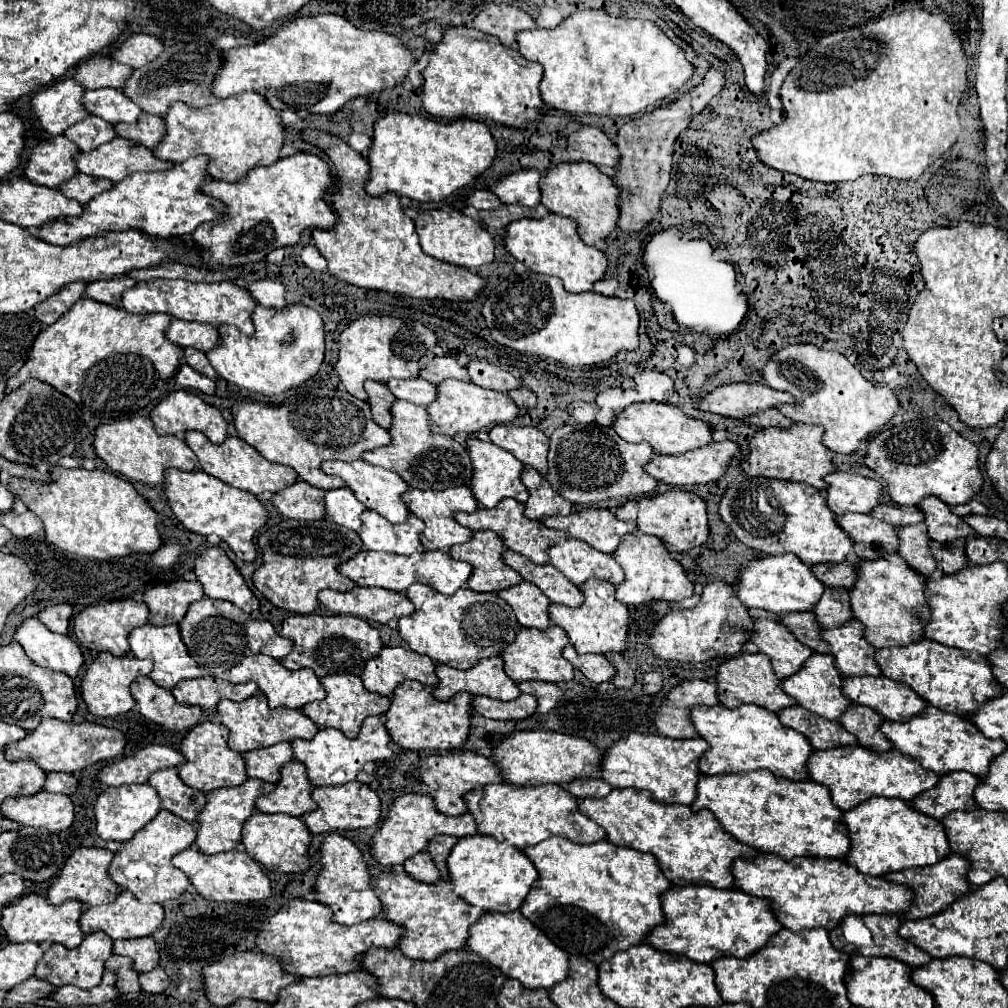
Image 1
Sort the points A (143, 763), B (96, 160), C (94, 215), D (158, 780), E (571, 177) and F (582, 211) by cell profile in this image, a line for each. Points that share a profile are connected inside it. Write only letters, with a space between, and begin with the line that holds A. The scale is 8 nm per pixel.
A
B
C
D
E F

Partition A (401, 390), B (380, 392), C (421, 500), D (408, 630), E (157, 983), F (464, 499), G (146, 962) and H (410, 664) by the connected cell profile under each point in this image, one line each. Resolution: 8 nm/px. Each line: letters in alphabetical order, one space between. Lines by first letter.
A
B
C F
D
E
G
H

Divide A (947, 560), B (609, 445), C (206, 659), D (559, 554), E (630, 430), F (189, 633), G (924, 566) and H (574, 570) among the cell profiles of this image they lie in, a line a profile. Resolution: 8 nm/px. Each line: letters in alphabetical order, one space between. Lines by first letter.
A
B
C F
D H
E
G

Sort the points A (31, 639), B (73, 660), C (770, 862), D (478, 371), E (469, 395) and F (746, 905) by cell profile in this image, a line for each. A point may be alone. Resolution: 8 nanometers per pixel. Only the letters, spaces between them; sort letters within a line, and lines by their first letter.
A B
C
D
E
F

